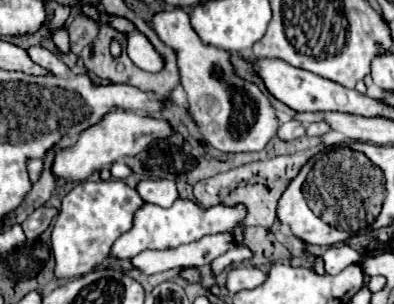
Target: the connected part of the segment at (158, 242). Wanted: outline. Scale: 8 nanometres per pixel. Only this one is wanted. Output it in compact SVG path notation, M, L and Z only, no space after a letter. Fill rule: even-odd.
M178 197L172 207L164 209L152 203L144 203L142 207L136 209L134 213L134 225L128 233L120 235L112 247L110 247L110 257L114 259L130 259L146 249L174 249L192 241L198 241L206 235L218 235L218 233L234 233L238 225L242 225L244 217L248 215L246 205L234 203L234 205L212 205L212 207L202 207L196 201L182 199Z

